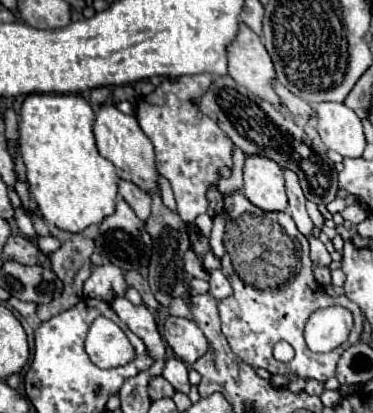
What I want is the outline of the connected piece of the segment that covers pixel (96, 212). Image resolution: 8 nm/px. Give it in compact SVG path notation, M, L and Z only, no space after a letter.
M29 94L21 104L19 116L21 156L27 166L29 190L41 216L75 234L115 212L119 176L95 146L95 114L89 102L71 94Z

